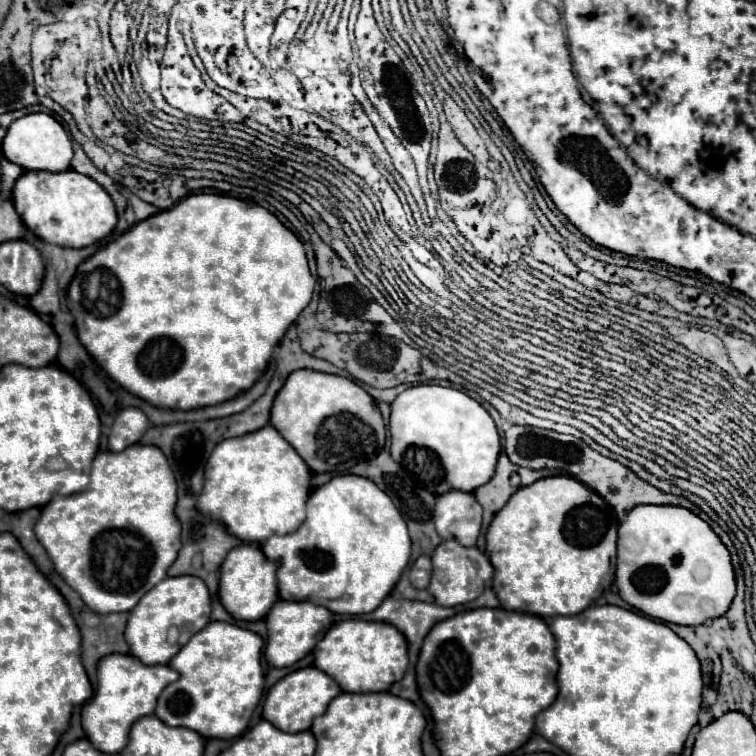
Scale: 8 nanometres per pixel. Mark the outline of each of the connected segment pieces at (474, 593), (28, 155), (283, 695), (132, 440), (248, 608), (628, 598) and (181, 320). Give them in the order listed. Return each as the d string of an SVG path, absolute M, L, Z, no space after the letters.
M443 540L435 548L431 560L433 560L433 574L427 590L435 596L435 602L441 606L457 606L475 600L495 574L491 560L477 546L465 548L457 540Z
M33 112L33 114L21 116L9 126L7 136L3 140L3 154L7 156L7 160L11 160L13 164L19 164L23 170L63 172L63 170L69 170L71 166L73 148L71 148L69 134L51 114Z
M309 666L309 668L301 668L295 670L291 674L287 674L285 678L281 678L269 692L263 704L263 718L269 720L273 726L277 726L283 732L301 732L301 730L309 730L311 722L315 716L323 714L323 710L327 710L329 702L341 692L339 684L323 674L319 668Z
M123 408L113 422L109 434L109 450L121 452L131 444L137 444L147 430L147 416L139 408Z
M239 544L235 546L221 566L221 584L219 584L219 598L225 610L237 620L261 620L267 616L267 610L279 600L277 594L277 570L279 562L269 560L259 546Z
M641 504L625 516L619 526L615 584L629 606L679 626L699 626L723 616L737 594L731 554L723 540L703 518L671 504Z
M193 194L177 202L173 208L163 210L143 222L135 224L131 230L121 234L117 240L109 242L97 254L87 258L79 264L75 278L69 284L67 292L67 306L75 318L75 328L81 344L89 350L89 354L103 366L103 370L119 382L131 394L147 400L157 408L171 408L171 410L191 410L203 406L215 406L225 400L235 398L237 394L249 390L253 382L263 374L267 362L271 358L273 346L283 338L289 324L297 320L301 310L309 304L311 294L315 288L315 278L309 272L307 258L303 244L297 236L287 230L271 212L265 208L243 202L239 198L221 196L221 194Z

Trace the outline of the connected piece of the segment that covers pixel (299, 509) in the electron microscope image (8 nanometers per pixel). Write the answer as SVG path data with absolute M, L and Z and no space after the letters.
M267 424L255 432L217 444L211 454L211 462L207 462L207 482L203 486L203 494L199 496L199 510L211 514L211 518L221 522L239 540L261 544L271 534L289 534L301 526L305 518L305 502L311 490L309 480L311 470L303 458L299 458L295 448L271 424Z

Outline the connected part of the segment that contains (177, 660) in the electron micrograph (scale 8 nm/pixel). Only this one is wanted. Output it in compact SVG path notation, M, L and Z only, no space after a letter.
M209 622L175 658L171 658L169 666L175 668L181 678L171 682L159 696L155 716L169 726L187 726L205 738L235 738L245 732L249 726L249 718L263 694L263 668L261 668L261 648L263 638L247 628L229 624L229 622Z

